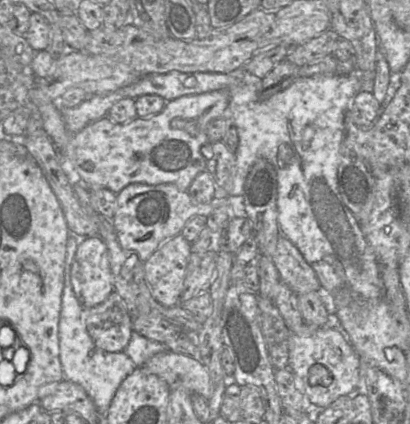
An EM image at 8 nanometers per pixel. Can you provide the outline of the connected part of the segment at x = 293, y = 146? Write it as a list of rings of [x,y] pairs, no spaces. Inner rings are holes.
[[[242,69],[228,74],[171,71],[148,74],[113,92],[91,95],[75,107],[61,106],[58,109],[66,129],[75,134],[89,123],[107,116],[111,107],[121,99],[155,94],[167,102],[185,95],[228,90],[228,115],[236,125],[239,144],[234,153],[235,173],[223,189],[216,186],[214,197],[243,195],[250,168],[258,159],[265,159],[277,174],[277,210],[281,234],[300,251],[316,273],[321,286],[331,295],[348,289],[363,300],[383,297],[383,283],[374,252],[338,189],[340,151],[345,138],[344,119],[354,96],[364,90],[361,74],[298,77],[285,90],[267,100],[259,98],[261,85],[262,79]]]

